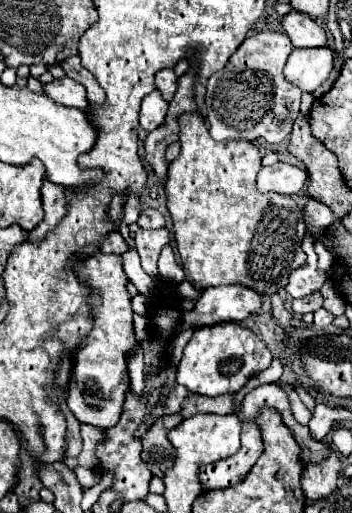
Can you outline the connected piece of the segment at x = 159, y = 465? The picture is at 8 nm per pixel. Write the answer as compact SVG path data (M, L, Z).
M170 414L158 418L150 430L142 436L142 460L150 468L150 472L158 478L166 474L174 466L174 446L168 440L168 432L176 428L184 416Z

